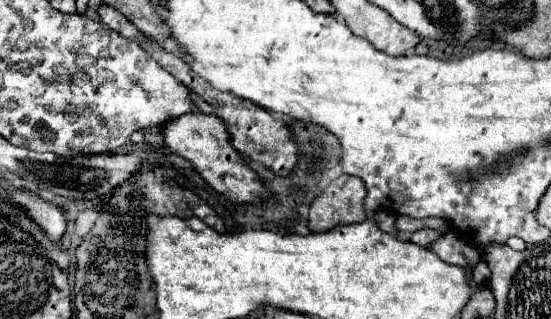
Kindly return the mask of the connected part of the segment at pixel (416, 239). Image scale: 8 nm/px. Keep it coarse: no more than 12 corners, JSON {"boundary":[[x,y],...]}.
{"boundary":[[424,227],[410,235],[410,241],[428,247],[438,231]]}

